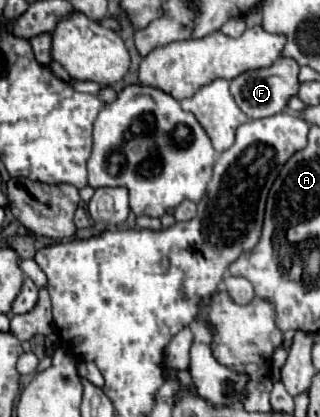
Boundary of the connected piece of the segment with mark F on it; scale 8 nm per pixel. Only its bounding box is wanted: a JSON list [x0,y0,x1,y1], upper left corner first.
[231,57,299,119]

